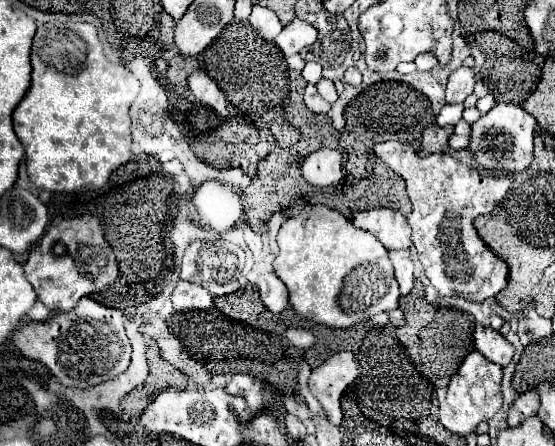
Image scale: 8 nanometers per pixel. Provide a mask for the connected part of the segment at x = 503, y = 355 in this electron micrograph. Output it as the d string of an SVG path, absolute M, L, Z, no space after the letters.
M477 326L475 328L475 348L491 362L499 366L507 366L515 354L515 346L507 342L497 330L491 326Z

